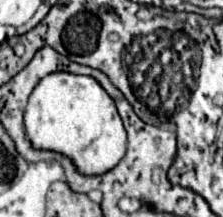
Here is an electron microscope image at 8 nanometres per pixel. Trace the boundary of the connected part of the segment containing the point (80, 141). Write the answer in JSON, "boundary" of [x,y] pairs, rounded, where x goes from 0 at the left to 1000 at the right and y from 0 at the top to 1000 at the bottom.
{"boundary":[[[291,327],[193,355],[148,410],[112,502],[112,613],[157,687],[291,714],[372,806],[471,806],[561,724],[570,677],[561,585],[471,410],[417,355]]]}

